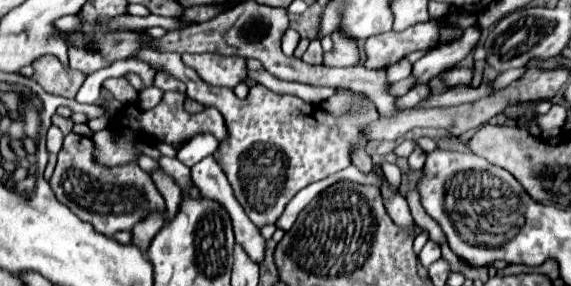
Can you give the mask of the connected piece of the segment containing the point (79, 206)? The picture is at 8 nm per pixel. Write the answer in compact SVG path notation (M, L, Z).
M68 133L64 137L50 187L56 199L80 221L92 223L96 231L108 237L118 231L132 231L136 225L136 207L166 207L146 171L142 171L136 163L128 163L128 167L100 167L96 159L92 159L92 139L76 133Z

